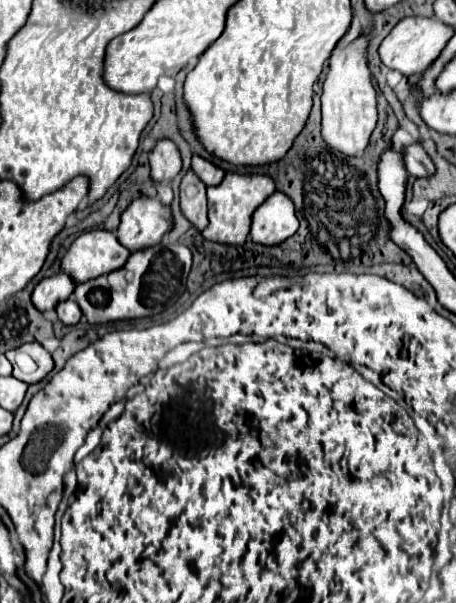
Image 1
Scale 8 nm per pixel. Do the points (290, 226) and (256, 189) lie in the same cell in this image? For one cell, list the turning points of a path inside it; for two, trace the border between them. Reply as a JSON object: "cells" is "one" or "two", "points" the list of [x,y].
{"cells":"two","points":[[249,237],[252,216],[254,215],[256,208],[259,208],[260,204],[263,204],[268,199],[268,196],[273,195],[273,193],[277,189]]}

